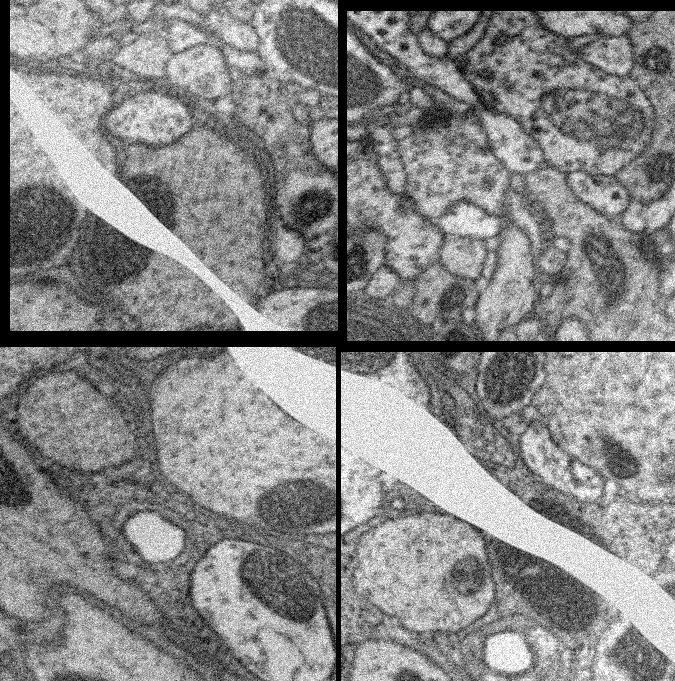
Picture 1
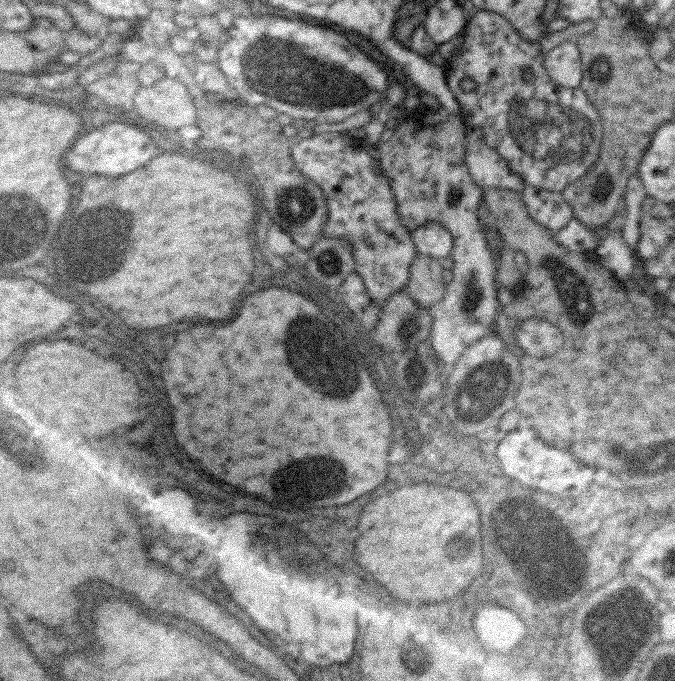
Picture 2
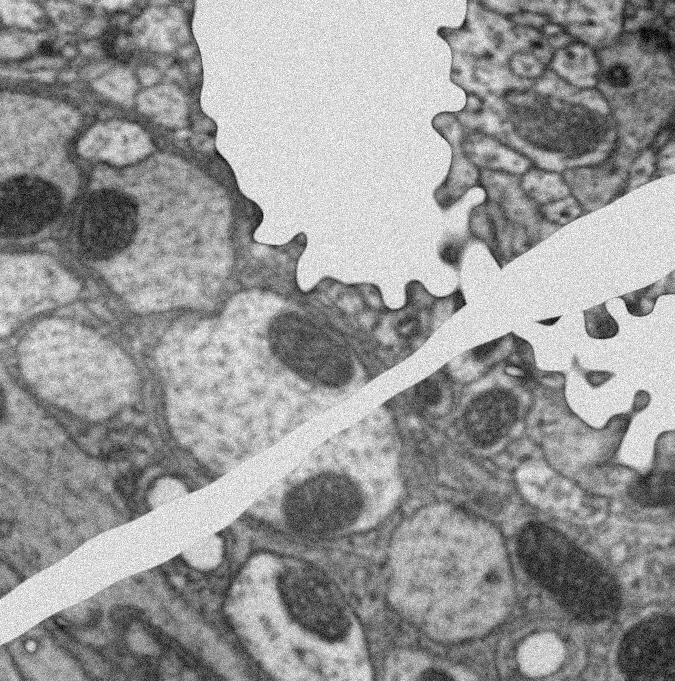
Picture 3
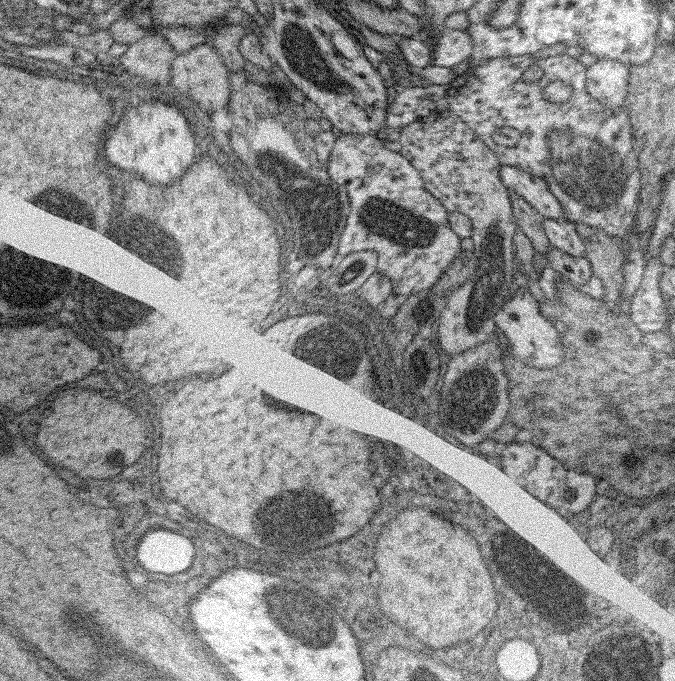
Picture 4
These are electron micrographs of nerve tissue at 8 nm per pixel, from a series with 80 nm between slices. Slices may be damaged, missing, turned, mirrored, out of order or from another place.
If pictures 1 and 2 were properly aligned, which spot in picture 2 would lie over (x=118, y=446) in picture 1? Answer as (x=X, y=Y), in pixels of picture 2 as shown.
(x=129, y=406)

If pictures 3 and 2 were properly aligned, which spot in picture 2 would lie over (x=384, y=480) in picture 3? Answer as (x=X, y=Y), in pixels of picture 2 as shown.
(x=367, y=467)

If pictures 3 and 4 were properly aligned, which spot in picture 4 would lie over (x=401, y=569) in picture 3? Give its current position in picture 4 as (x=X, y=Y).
(x=385, y=569)

